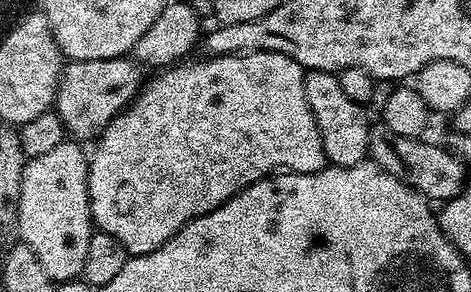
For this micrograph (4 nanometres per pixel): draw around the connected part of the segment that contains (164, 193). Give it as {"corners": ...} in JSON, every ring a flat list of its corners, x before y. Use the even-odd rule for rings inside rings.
{"corners":[[241,52,230,56,208,56,203,59,189,59,187,62,157,71,153,75,156,77,153,80,151,77,136,93,132,103,104,127,103,132,95,141,96,149,90,152,88,201,92,211,92,223,99,231,118,238,118,242,122,242,122,246,128,251,129,256,141,256,158,250,185,222,222,206,229,198,237,196,242,189,249,188,250,185,264,179,265,176,271,176,281,170,317,172,318,169,325,167,322,138,318,134,314,114,306,102,305,69,301,68,298,62,294,62,294,58,286,58,286,54,277,52]]}

